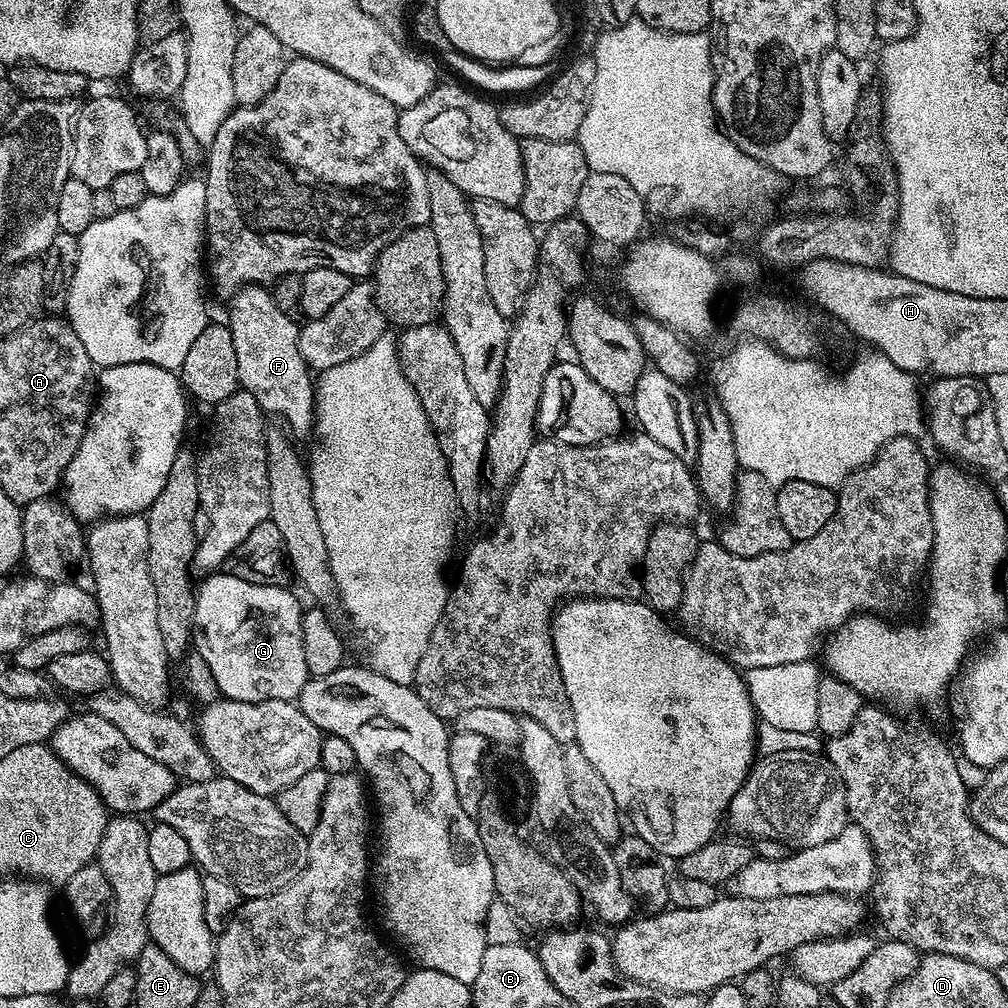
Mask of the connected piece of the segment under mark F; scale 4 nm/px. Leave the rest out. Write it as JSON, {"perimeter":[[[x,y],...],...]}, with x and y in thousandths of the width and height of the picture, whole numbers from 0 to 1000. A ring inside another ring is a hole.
{"perimeter":[[[244,282],[238,285],[236,289],[230,291],[225,305],[227,310],[225,322],[232,335],[232,351],[236,354],[237,384],[254,395],[261,410],[267,414],[279,413],[283,417],[281,420],[285,428],[291,434],[302,433],[305,429],[307,432],[312,425],[312,373],[300,355],[300,347],[296,347],[298,321],[290,318],[291,314],[287,311],[276,308],[269,289],[256,282]]]}

